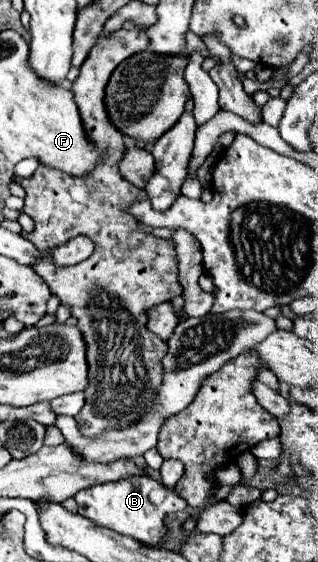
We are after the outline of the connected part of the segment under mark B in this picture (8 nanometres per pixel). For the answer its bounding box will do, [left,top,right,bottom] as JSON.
[76,476,186,546]

